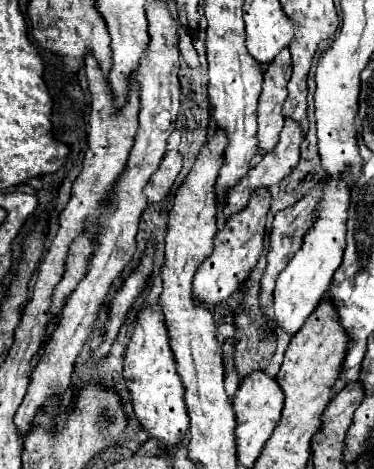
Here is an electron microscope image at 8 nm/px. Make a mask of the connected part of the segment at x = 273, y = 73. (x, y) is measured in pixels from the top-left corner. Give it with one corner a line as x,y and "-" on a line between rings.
282,50
274,58
272,66
268,66
264,72
262,94
258,102
258,148
262,154
270,152
272,146
276,146
278,134
284,126
284,118
280,110
288,96
286,84
288,84
290,72
292,72
292,64
290,64
288,50

